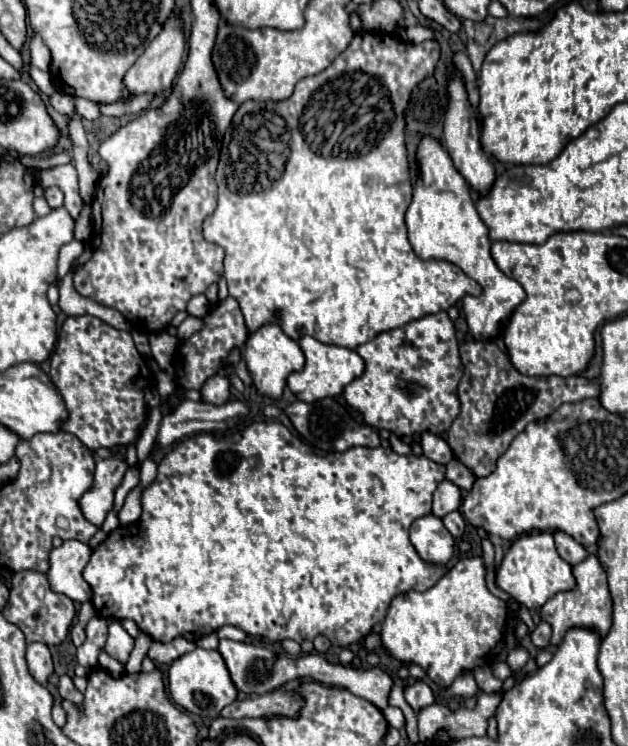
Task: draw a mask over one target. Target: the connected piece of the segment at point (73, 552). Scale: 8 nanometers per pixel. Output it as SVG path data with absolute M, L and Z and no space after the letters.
M76 539L64 541L60 549L52 549L50 571L48 571L50 589L78 603L90 601L92 591L90 591L90 585L82 577L82 571L86 563L90 561L90 555L92 555L90 547Z

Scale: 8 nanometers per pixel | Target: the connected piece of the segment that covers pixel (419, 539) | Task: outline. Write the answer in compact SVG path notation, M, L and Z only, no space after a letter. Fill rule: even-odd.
M424 515L410 527L410 541L418 555L428 563L446 565L454 555L454 537L446 531L442 519L436 515Z

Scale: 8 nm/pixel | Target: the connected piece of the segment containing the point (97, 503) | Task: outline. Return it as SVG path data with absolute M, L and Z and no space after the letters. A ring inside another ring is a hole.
M118 447L114 451L116 457L112 457L110 461L96 461L94 483L78 501L84 519L88 519L96 527L102 527L106 515L114 509L114 491L122 483L128 469L124 461L124 447Z

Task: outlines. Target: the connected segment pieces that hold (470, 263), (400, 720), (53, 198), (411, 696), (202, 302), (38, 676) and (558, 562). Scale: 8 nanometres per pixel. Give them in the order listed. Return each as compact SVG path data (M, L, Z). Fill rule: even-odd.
M424 137L418 145L420 177L414 185L414 197L406 211L408 237L420 259L444 259L458 265L468 277L482 285L482 295L464 299L464 313L474 339L494 339L506 327L514 309L526 299L522 285L506 277L490 255L488 227L482 223L472 193L464 177L456 171L448 151L432 137Z
M386 707L382 713L384 713L384 717L386 717L390 727L396 727L396 729L404 727L406 721L404 721L404 715L402 715L402 711L398 707Z
M54 185L44 189L44 199L48 201L48 205L50 205L52 209L62 207L62 203L64 203L64 195L62 195L62 191L60 191L58 187L54 187Z
M414 681L410 683L406 689L404 689L404 695L406 695L406 701L408 705L414 709L414 711L420 711L422 707L428 707L434 703L434 693L432 689L422 683L422 681Z
M194 295L194 297L190 299L186 311L188 311L188 315L206 315L208 309L210 309L208 299L206 299L204 295Z
M28 643L28 647L26 647L26 661L28 661L30 675L38 683L46 685L48 683L48 677L54 671L54 665L52 665L52 657L50 657L48 647L44 643Z
M542 531L522 535L512 541L496 571L496 585L506 593L510 593L518 603L526 605L528 609L540 609L556 593L574 589L576 581L572 575L572 567L558 555L552 533Z

